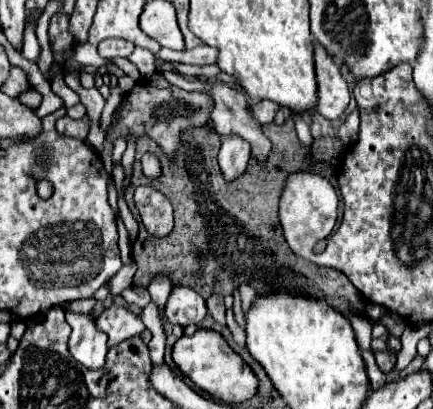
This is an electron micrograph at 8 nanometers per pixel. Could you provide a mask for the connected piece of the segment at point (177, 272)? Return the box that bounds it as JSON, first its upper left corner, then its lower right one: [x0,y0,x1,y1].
[132,118,364,318]

